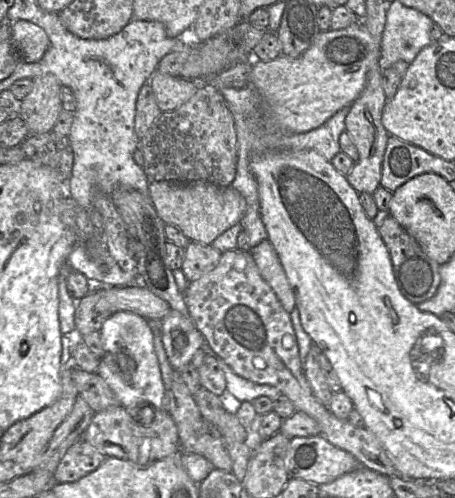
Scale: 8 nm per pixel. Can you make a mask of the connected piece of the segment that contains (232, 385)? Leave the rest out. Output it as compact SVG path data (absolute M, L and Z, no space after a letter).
M207 344L204 345L204 350L212 355L222 368L226 380L227 397L232 403L252 402L260 396L274 400L283 395L276 387L257 384L236 374Z

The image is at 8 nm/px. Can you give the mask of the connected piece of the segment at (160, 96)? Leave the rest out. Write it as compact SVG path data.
M157 69L149 83L162 112L173 111L188 101L199 89L191 80L163 74Z

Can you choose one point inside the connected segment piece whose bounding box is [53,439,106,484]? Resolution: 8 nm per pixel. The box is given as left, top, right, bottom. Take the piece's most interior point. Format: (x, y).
(81, 459)

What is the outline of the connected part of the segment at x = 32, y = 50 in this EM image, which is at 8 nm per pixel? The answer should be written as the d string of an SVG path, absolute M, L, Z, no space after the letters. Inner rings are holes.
M26 20L12 23L11 38L21 61L25 63L35 63L41 60L49 46L46 32Z

